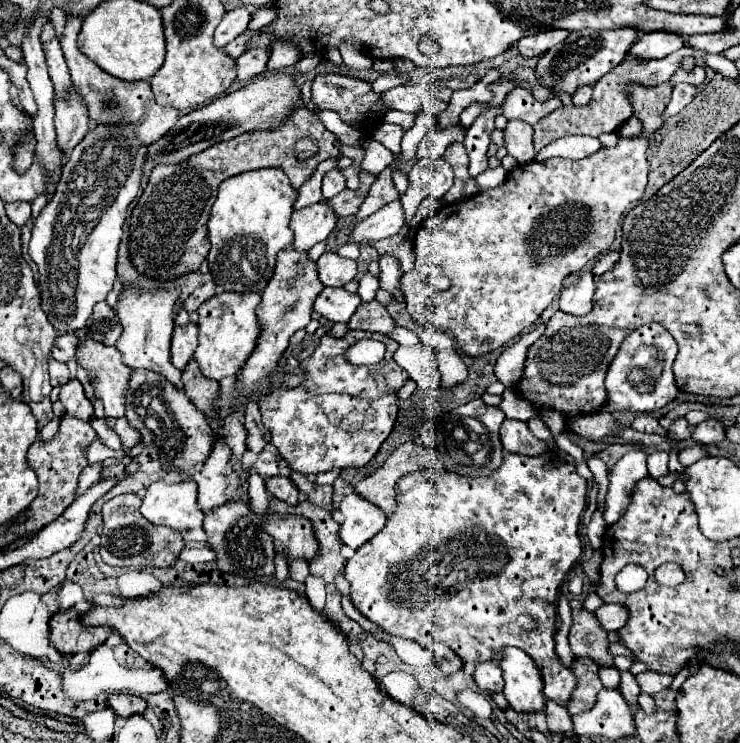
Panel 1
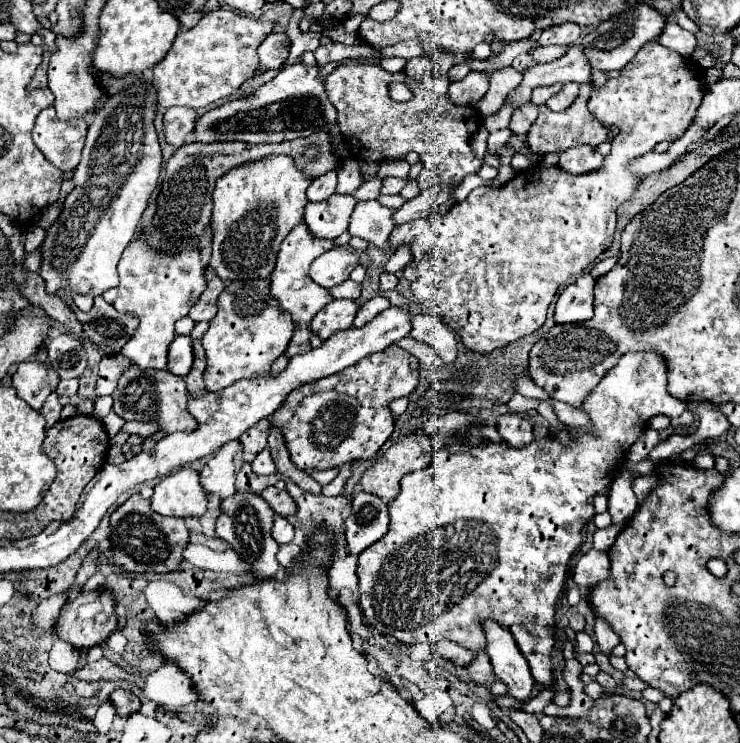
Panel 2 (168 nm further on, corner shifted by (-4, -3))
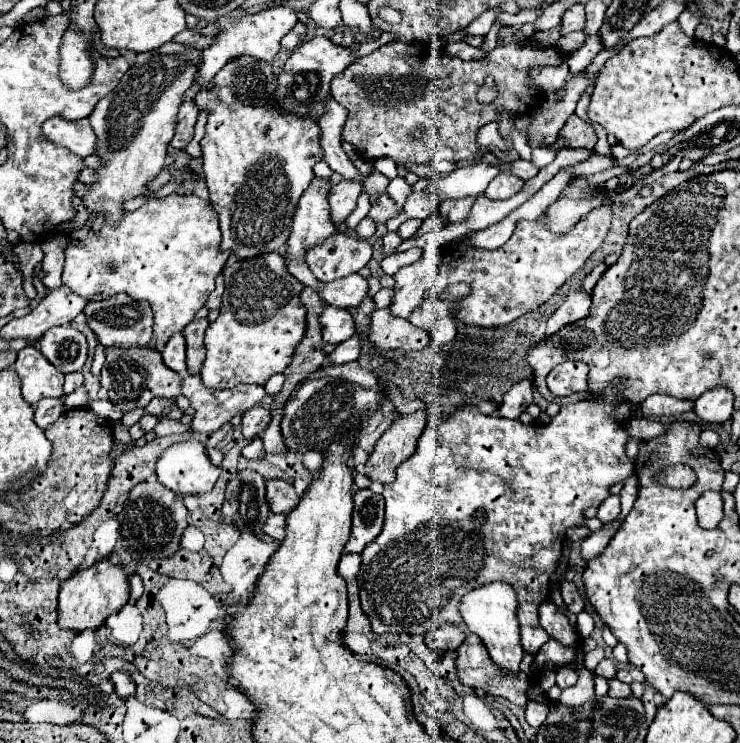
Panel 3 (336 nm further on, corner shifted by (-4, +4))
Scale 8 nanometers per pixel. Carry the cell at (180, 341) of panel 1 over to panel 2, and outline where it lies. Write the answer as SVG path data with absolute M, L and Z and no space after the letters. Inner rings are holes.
M176 335L170 351L168 351L168 369L174 375L186 377L190 367L192 367L192 337L188 335Z

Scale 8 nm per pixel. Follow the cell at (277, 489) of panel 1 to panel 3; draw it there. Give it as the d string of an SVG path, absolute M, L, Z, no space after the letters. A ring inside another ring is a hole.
M268 480L266 482L266 500L272 512L288 514L298 504L298 494L294 492L292 482L288 480Z

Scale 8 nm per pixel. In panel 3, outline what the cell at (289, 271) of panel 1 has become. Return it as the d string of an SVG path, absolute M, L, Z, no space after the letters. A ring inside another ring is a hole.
M314 176L310 186L300 196L300 202L292 218L288 250L284 256L286 260L302 258L312 244L320 244L320 240L336 232L332 220L328 218L330 214L328 192L330 192L330 180Z

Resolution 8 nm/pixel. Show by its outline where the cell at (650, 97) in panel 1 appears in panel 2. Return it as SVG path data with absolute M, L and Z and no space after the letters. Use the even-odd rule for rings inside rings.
M658 41L646 43L636 59L622 69L622 75L618 79L608 79L588 101L588 109L596 119L620 129L610 155L604 157L604 165L582 175L572 175L556 165L532 165L530 169L516 173L516 177L506 185L498 189L478 187L466 201L456 203L448 213L430 217L428 227L412 239L410 249L414 257L422 261L424 273L430 273L434 279L436 293L426 299L426 293L420 297L418 285L412 285L414 303L422 311L440 317L460 335L464 347L474 353L492 353L538 331L546 321L548 307L558 287L572 275L586 269L612 245L616 211L620 205L630 201L640 187L640 179L630 171L632 161L652 151L660 141L680 139L692 123L704 97L700 75L702 69L688 67L676 51L660 47Z

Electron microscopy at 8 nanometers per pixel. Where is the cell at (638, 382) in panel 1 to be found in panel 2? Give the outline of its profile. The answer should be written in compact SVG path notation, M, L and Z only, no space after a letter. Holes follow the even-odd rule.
M636 351L622 355L618 365L612 367L592 391L588 403L584 403L584 411L590 413L594 427L590 431L570 427L580 443L562 447L552 439L534 439L522 449L508 447L506 443L486 443L476 451L460 455L438 449L424 471L408 473L400 481L402 491L388 505L388 533L358 557L360 609L368 627L382 635L396 637L406 645L432 645L448 639L474 653L486 647L494 673L506 683L508 695L518 701L530 697L534 679L544 687L552 687L550 653L554 647L554 623L550 619L554 619L556 613L556 601L564 587L568 563L582 545L582 527L594 515L592 495L606 495L606 487L620 469L626 451L654 415L674 419L680 417L684 409L686 403L668 393L666 357L656 351Z

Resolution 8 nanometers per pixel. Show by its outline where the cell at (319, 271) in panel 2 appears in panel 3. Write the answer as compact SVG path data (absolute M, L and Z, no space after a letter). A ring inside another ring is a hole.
M332 234L308 248L306 262L320 282L332 282L362 270L372 258L372 246L356 236Z

